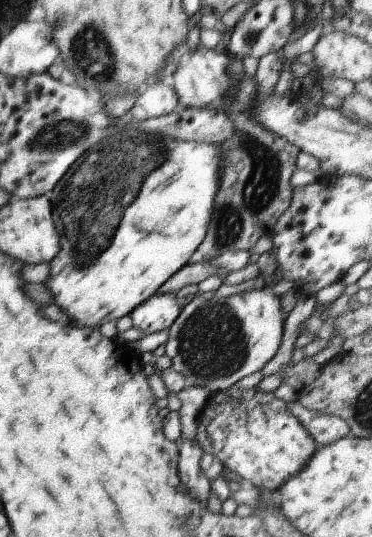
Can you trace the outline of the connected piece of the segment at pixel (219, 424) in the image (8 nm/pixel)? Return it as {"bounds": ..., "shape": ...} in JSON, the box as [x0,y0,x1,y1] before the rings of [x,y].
{"bounds":[195,385,318,492],"shape":[[[231,385],[210,395],[200,414],[195,438],[203,453],[216,456],[223,467],[236,472],[243,484],[270,492],[279,490],[289,478],[299,474],[318,449],[313,438],[287,410],[286,403],[256,386],[239,390]]]}

